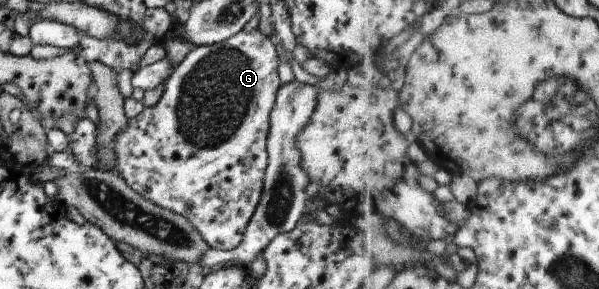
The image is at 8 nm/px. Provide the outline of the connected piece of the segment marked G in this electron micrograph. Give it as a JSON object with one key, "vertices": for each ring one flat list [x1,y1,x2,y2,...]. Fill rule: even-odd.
{"vertices":[[257,28,249,32,239,30,235,35,225,41,210,46,195,46,187,52,187,55,180,61,173,73,164,81,163,91,155,105,143,108,135,117,129,118,123,129,114,133,112,141,113,159,108,167,133,190,160,208,172,211,184,217,203,237,209,248,216,250,230,250,239,245,243,239,247,222,258,204,262,179,266,166,266,135,268,132,269,112,274,104,274,95,277,86,280,84,277,71,278,58,273,42,269,36,264,35]]}

